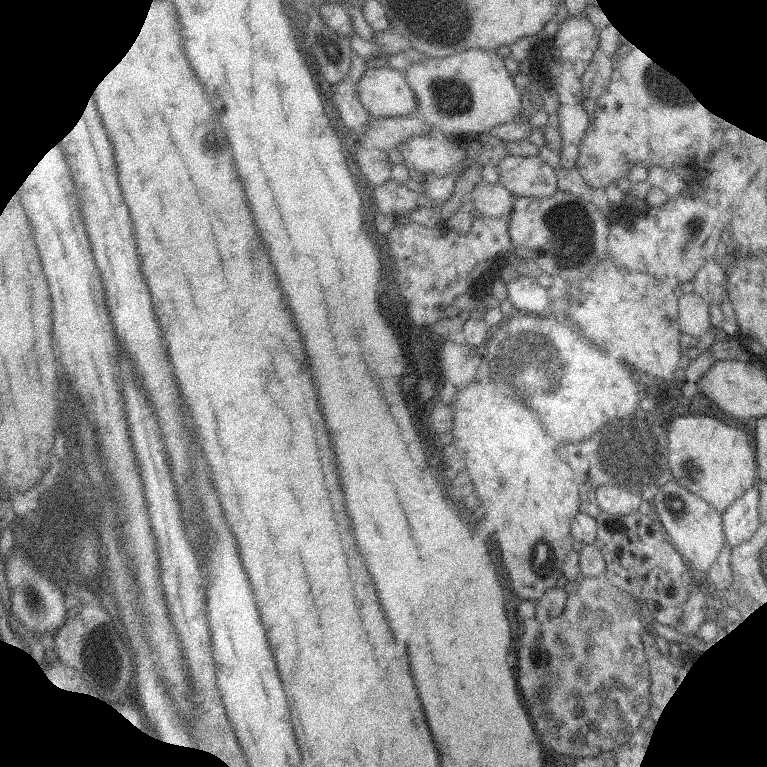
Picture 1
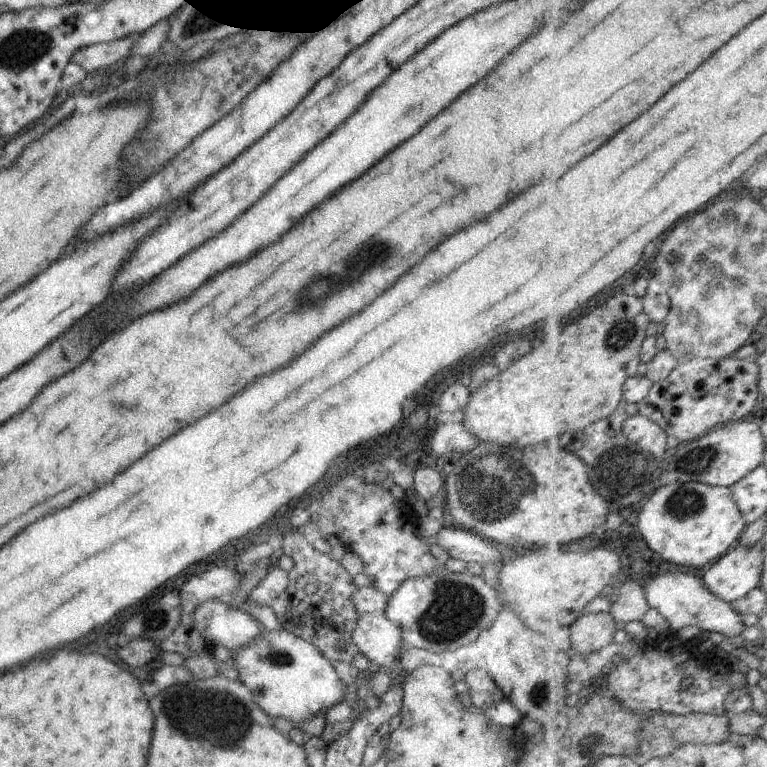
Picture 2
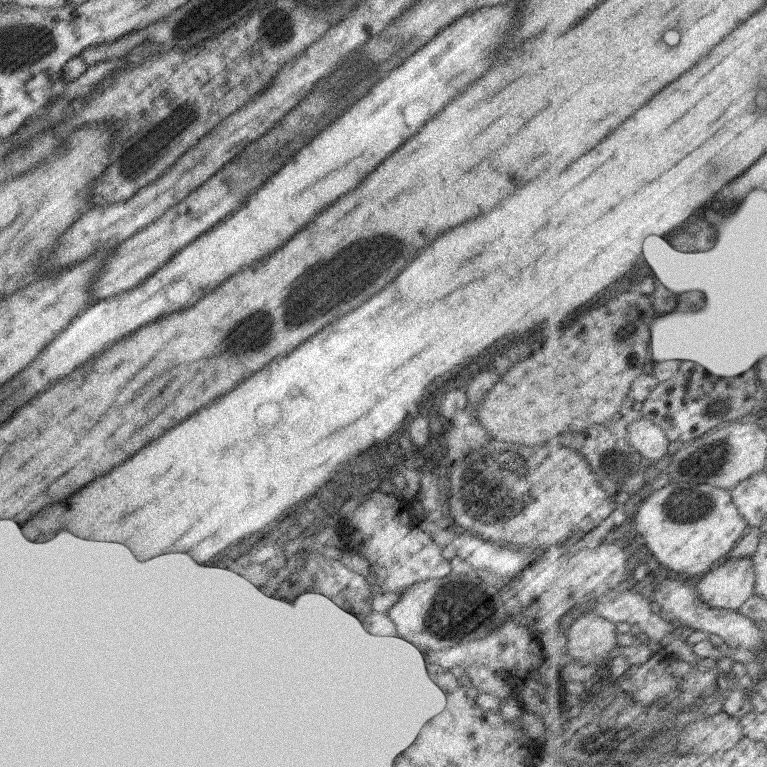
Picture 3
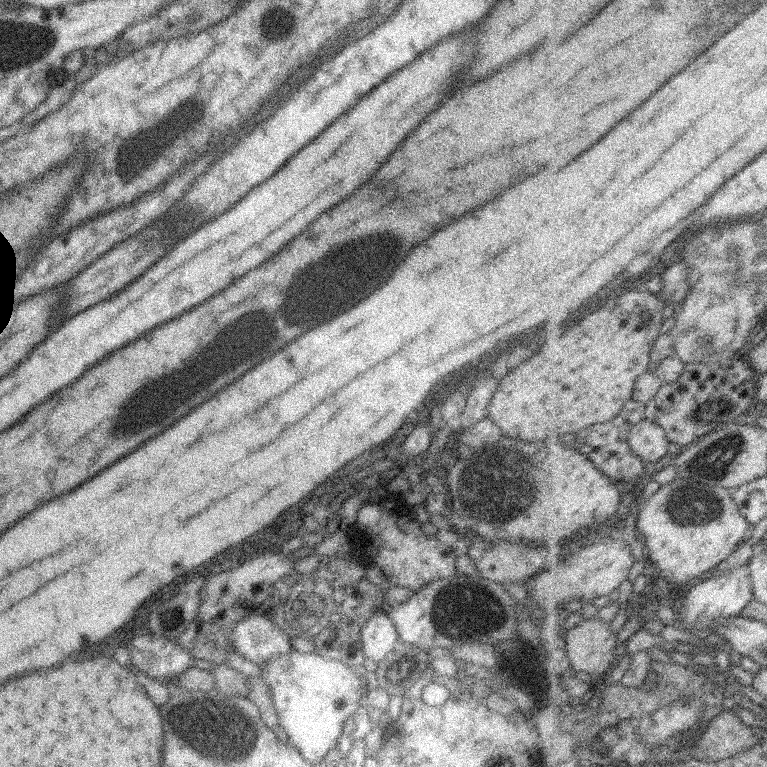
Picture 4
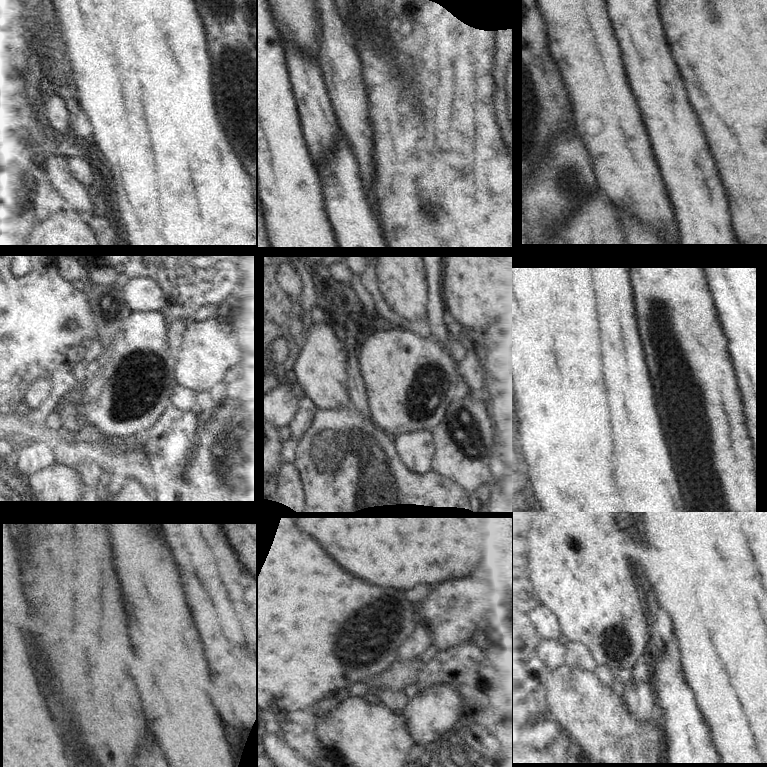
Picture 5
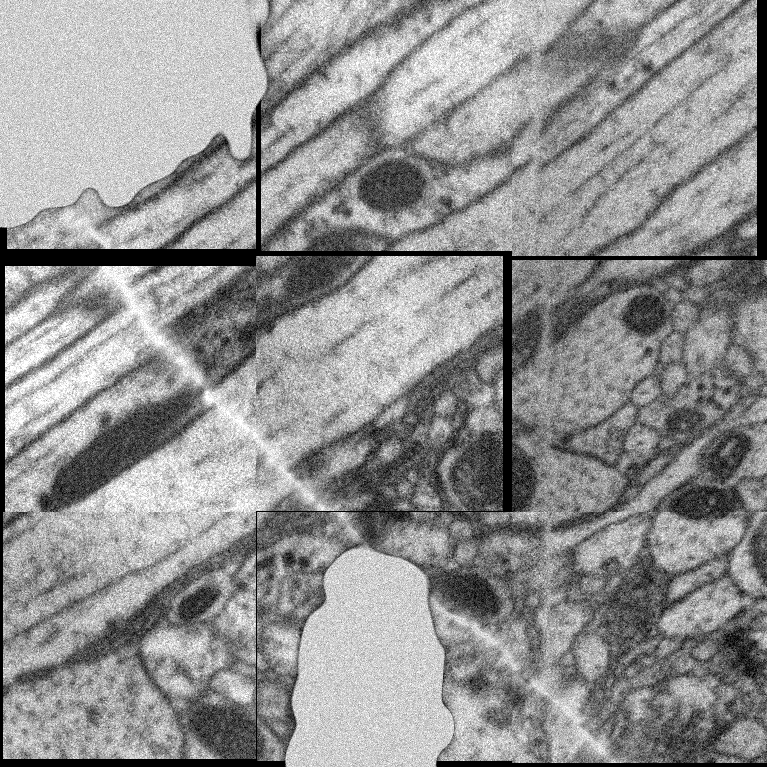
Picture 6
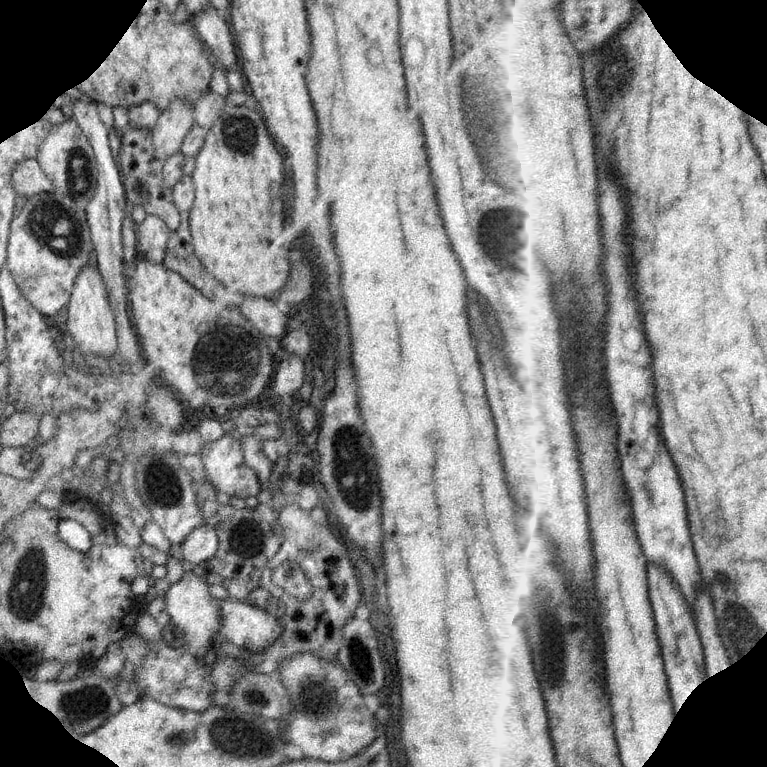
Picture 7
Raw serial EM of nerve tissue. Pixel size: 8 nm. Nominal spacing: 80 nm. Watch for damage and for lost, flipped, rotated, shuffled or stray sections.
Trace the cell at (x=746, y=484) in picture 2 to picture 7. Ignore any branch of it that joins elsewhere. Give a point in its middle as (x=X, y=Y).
(x=25, y=178)

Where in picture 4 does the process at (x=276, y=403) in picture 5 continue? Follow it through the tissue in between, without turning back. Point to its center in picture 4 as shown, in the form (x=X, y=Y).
(x=750, y=639)

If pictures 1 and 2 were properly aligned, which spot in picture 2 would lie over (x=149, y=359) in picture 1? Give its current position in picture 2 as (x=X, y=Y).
(x=181, y=265)

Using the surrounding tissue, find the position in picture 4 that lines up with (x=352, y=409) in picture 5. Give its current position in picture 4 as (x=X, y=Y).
(x=741, y=571)

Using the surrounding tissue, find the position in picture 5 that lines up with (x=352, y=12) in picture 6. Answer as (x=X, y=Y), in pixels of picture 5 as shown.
(x=743, y=202)

